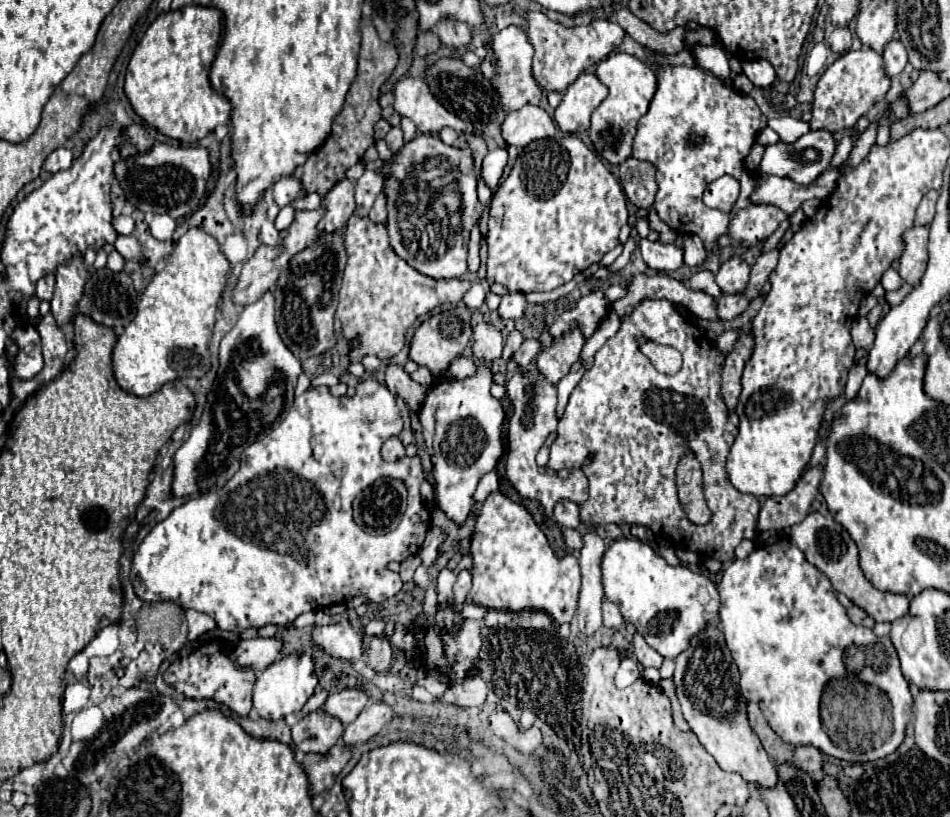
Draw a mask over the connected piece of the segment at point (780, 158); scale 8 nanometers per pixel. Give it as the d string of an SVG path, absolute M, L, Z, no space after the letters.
M809 131L807 135L799 137L791 145L787 145L783 141L779 141L777 145L767 145L763 161L761 161L761 171L767 175L789 177L801 185L811 185L831 165L831 159L837 151L837 145L839 145L839 141L829 131Z

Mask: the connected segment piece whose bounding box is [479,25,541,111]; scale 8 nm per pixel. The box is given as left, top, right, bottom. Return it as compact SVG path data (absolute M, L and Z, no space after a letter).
M505 27L501 33L497 33L493 37L493 51L497 57L497 63L489 63L489 59L483 59L481 63L481 71L485 73L485 77L493 83L493 87L501 93L505 111L513 111L513 109L521 109L527 103L537 105L541 99L541 89L537 85L537 81L533 79L531 73L531 57L533 57L533 47L527 43L525 33L519 27Z

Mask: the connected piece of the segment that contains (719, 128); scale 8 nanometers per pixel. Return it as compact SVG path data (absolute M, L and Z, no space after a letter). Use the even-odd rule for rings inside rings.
M663 67L657 71L659 83L657 91L653 95L653 101L649 105L649 111L639 119L637 123L637 135L633 141L633 157L639 161L649 161L655 165L655 181L657 181L657 195L653 207L657 209L663 223L667 223L677 233L695 233L705 243L707 251L717 251L717 239L729 233L729 221L733 219L733 213L739 209L749 209L753 201L749 201L749 193L753 193L753 181L755 175L745 169L745 157L749 155L755 137L761 129L761 111L757 103L749 95L737 93L733 87L727 87L723 81L717 81L717 77L697 69L697 67ZM693 135L699 135L699 143L693 143ZM723 175L731 175L741 183L741 195L737 203L733 205L731 213L723 213L719 209L711 209L703 203L703 191L707 185Z

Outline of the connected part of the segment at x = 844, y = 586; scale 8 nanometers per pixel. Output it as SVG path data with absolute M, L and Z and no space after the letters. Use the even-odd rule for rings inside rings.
M809 513L809 517L803 523L789 527L787 535L805 553L807 561L815 565L823 575L829 577L829 581L833 583L837 591L845 593L853 601L853 605L861 607L875 621L893 623L897 617L903 617L905 613L909 613L909 597L895 595L895 593L883 593L867 581L867 577L861 573L861 567L859 567L859 549L855 541L831 517L823 517L821 513Z

